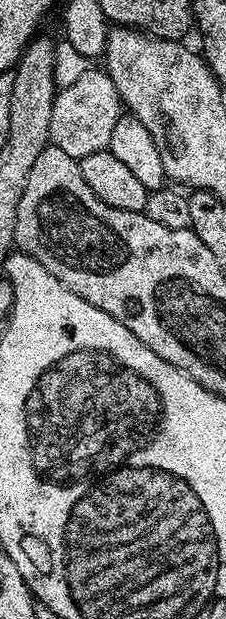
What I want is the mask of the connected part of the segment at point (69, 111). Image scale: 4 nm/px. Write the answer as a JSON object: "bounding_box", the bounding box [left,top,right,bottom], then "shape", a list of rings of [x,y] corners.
{"bounding_box":[49,68,124,159],"shape":[[[89,68],[82,76],[77,77],[69,86],[59,89],[54,95],[52,104],[52,124],[50,125],[49,145],[68,152],[68,156],[82,159],[90,156],[92,152],[100,152],[109,149],[109,141],[112,135],[112,128],[115,127],[119,117],[124,113],[122,98],[116,92],[116,84],[106,75],[105,69]]]}

